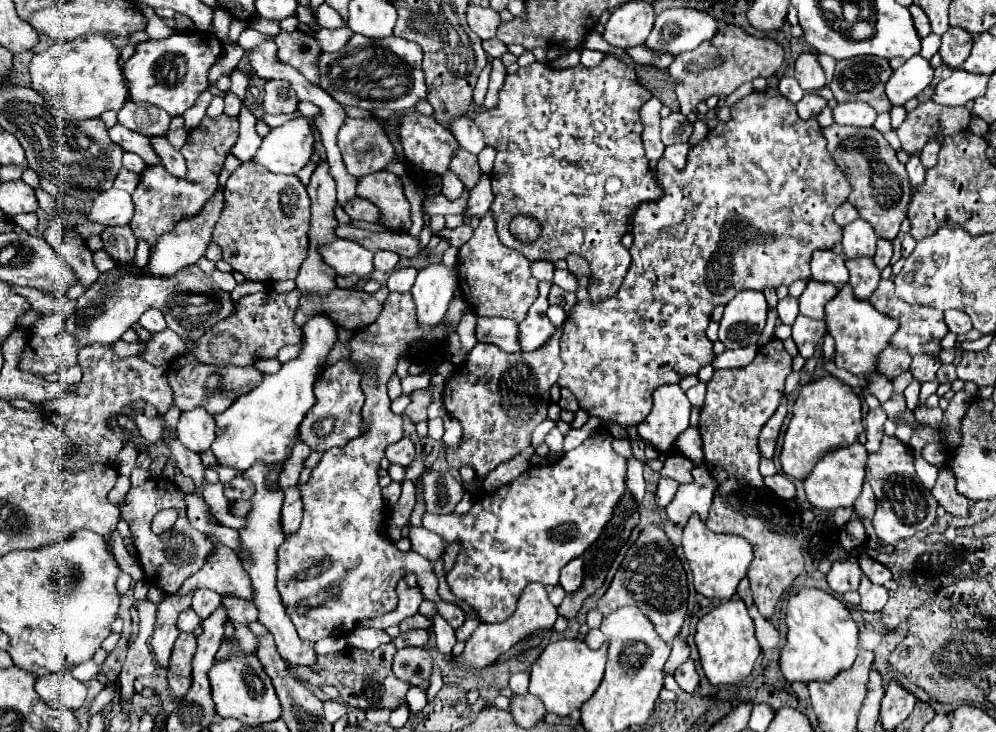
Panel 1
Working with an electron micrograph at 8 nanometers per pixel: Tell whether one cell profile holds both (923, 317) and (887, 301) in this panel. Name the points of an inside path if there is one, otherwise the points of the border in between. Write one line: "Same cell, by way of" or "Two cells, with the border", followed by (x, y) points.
Same cell, by way of (907, 311)

